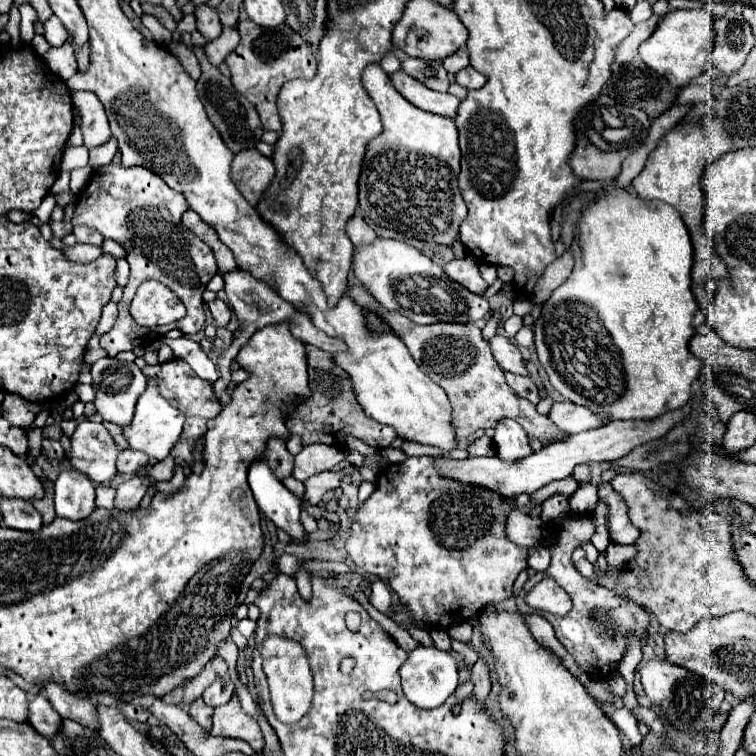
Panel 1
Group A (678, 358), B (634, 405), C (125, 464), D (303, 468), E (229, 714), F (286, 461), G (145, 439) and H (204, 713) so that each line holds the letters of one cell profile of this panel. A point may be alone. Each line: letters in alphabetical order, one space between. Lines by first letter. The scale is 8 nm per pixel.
A B
C
D
E
F
G
H

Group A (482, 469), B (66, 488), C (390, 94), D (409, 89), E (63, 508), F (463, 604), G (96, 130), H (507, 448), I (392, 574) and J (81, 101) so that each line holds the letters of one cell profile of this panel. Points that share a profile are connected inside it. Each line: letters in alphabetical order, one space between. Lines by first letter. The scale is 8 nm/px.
A
B E
C
D
F I
G J
H

